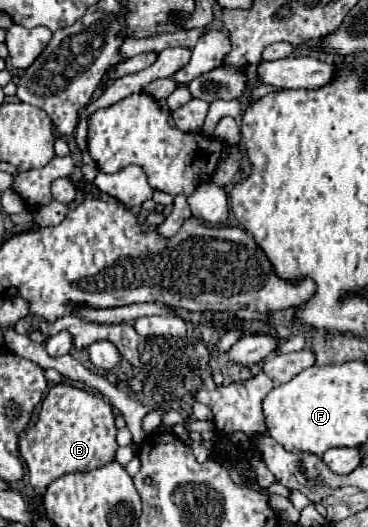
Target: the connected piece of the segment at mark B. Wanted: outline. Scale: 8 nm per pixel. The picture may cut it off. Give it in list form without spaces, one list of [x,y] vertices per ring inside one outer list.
[[[61,383],[53,385],[41,403],[41,411],[39,411],[37,421],[33,423],[33,427],[29,427],[25,431],[25,435],[19,441],[21,457],[23,457],[27,471],[29,471],[29,483],[33,485],[35,493],[43,495],[47,485],[65,473],[91,471],[91,469],[103,467],[105,463],[111,463],[115,459],[115,451],[119,449],[115,437],[117,437],[115,413],[113,413],[113,407],[103,397],[89,393],[85,389],[75,389],[71,385],[61,385]]]

